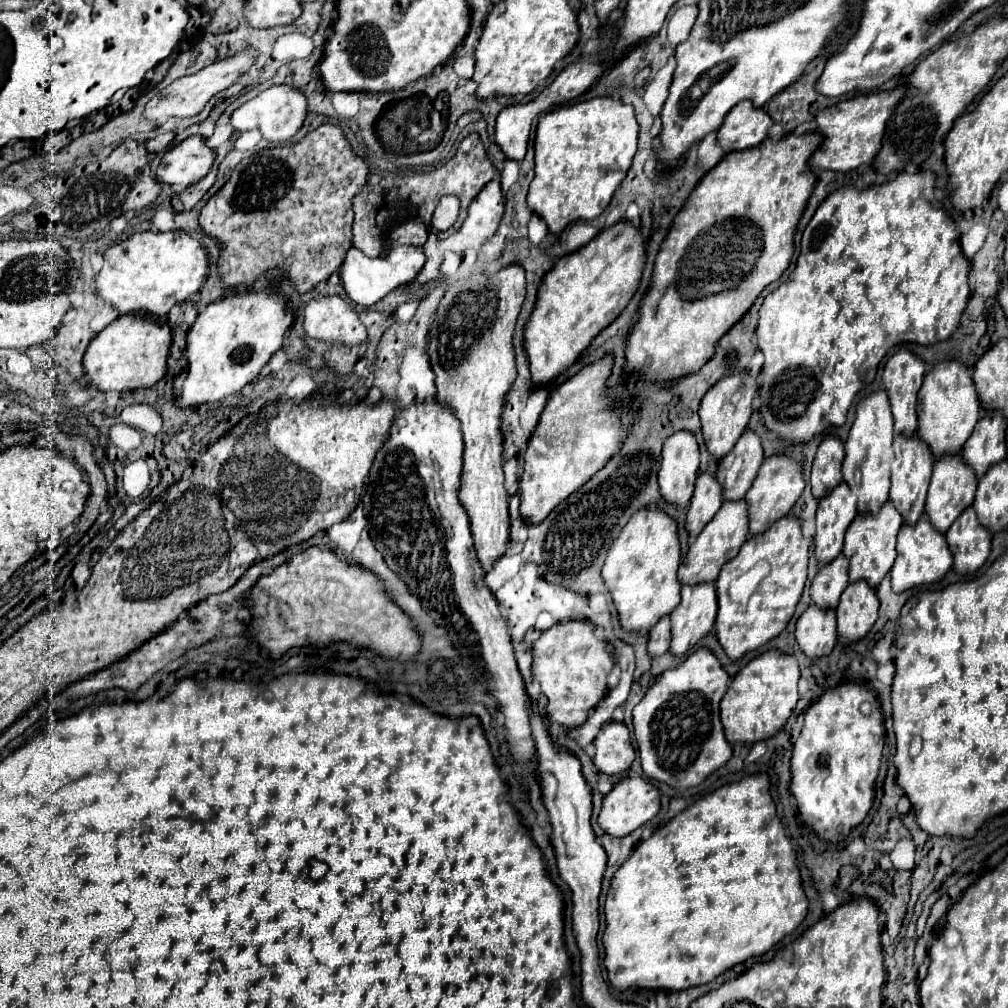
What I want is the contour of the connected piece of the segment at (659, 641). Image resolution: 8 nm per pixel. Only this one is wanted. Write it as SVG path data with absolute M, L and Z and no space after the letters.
M662 616L658 624L648 634L648 652L650 656L660 656L670 648L670 616Z

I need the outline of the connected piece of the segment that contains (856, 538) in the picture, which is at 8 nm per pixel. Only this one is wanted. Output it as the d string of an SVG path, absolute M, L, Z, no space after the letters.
M888 500L876 514L858 514L854 522L846 530L844 538L844 556L850 560L850 582L866 580L870 586L878 586L880 580L890 572L894 558L896 558L896 534L902 524L900 512L894 508L894 504Z

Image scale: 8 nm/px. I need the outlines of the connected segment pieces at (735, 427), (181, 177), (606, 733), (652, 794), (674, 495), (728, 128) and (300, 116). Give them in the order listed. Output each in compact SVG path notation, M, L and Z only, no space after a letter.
M738 370L734 374L720 378L704 394L698 414L700 414L700 420L702 420L702 436L704 436L706 448L710 450L710 454L714 458L720 460L728 450L732 450L732 446L736 444L740 434L746 430L748 420L752 416L752 400L756 396L756 390L758 390L756 378L746 370Z
M190 136L162 156L156 168L156 180L168 186L192 186L208 174L212 162L214 154L204 146L202 136Z
M608 722L600 728L596 740L596 754L594 754L594 766L598 772L616 776L630 768L630 764L636 758L630 732L624 722Z
M628 776L624 780L620 780L618 784L614 784L612 792L604 796L598 822L600 822L602 830L612 834L612 836L628 836L632 830L636 830L638 826L652 820L658 814L658 810L660 810L660 790L658 790L658 786L650 784L648 780L644 780L640 776L636 776L636 778Z
M680 430L662 446L662 464L658 484L662 496L678 506L686 506L694 492L694 480L700 466L700 448L692 432Z
M744 100L728 112L724 124L718 128L718 144L724 152L754 148L762 144L772 124L764 108L756 108L752 102Z
M272 86L260 92L256 98L242 104L238 110L234 110L234 114L230 116L230 124L236 132L258 128L264 140L274 144L286 144L300 130L304 118L306 118L306 98L300 94L300 90L292 86Z

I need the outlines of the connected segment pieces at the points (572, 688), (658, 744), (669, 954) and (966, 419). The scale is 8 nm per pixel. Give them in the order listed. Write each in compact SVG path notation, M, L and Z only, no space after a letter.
M568 620L542 632L532 646L532 672L548 698L548 718L564 728L576 728L586 722L588 712L608 690L608 672L614 668L614 656L606 640L596 638L596 626L588 620Z
M698 648L676 668L668 668L656 676L654 684L634 708L634 736L644 774L684 790L698 786L732 756L720 722L720 702L728 684L728 672L708 648Z
M752 774L752 776L746 776L738 782L726 784L722 788L702 796L692 806L688 806L686 810L676 814L668 824L658 828L650 838L642 840L636 846L636 850L632 850L630 858L616 870L610 890L608 890L608 896L606 896L604 910L606 910L606 922L608 922L608 928L604 934L604 946L606 946L604 964L608 970L610 984L614 984L614 988L618 988L618 990L626 990L632 986L648 988L648 990L686 990L690 986L700 986L700 984L714 980L718 974L726 972L728 968L732 968L748 958L760 956L766 950L770 950L774 944L778 944L786 934L790 934L804 920L804 916L808 912L808 898L802 888L796 850L794 850L790 838L786 836L786 830L776 814L776 804L770 794L768 776Z
M938 362L930 372L926 372L918 394L918 436L930 446L936 458L940 458L944 450L962 450L978 418L980 396L970 370L962 362Z

